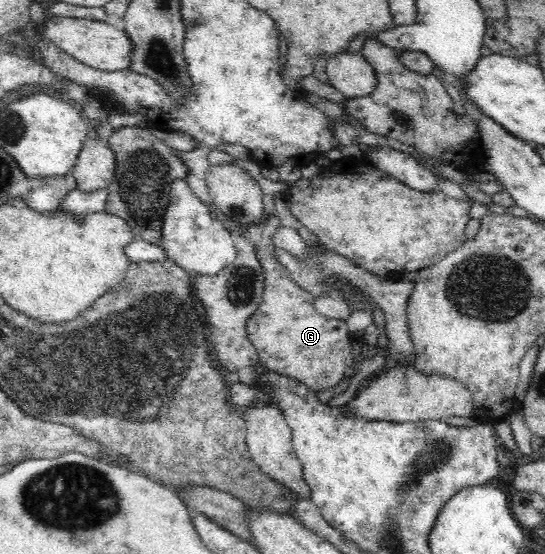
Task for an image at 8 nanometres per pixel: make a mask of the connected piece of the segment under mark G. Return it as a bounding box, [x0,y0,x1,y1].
[246,214,355,392]

